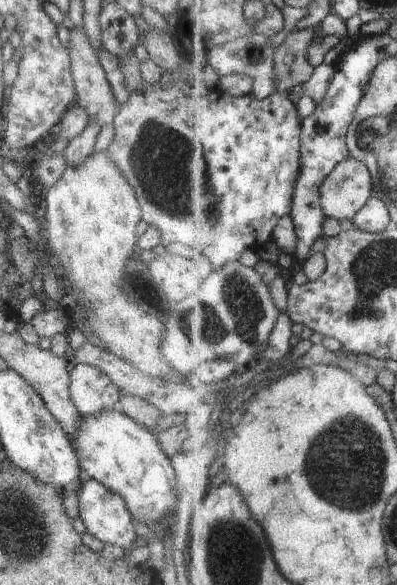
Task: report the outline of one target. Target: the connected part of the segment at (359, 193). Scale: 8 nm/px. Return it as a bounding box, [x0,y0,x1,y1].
[322,156,375,222]

